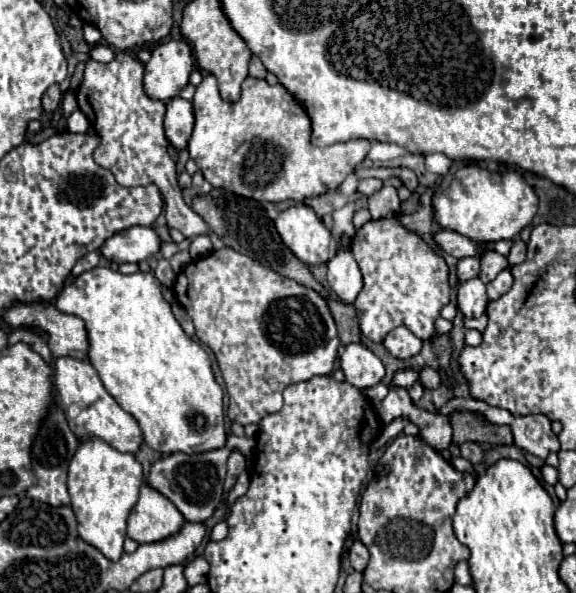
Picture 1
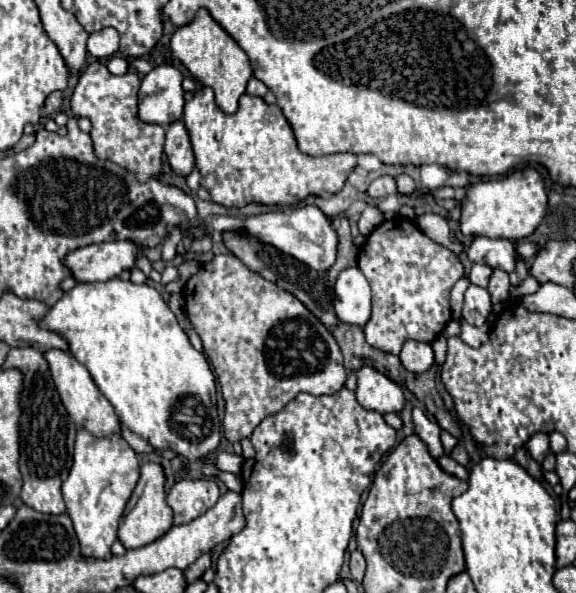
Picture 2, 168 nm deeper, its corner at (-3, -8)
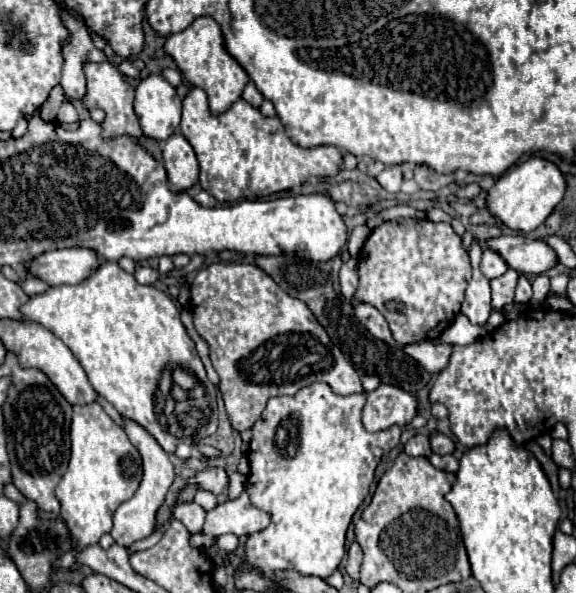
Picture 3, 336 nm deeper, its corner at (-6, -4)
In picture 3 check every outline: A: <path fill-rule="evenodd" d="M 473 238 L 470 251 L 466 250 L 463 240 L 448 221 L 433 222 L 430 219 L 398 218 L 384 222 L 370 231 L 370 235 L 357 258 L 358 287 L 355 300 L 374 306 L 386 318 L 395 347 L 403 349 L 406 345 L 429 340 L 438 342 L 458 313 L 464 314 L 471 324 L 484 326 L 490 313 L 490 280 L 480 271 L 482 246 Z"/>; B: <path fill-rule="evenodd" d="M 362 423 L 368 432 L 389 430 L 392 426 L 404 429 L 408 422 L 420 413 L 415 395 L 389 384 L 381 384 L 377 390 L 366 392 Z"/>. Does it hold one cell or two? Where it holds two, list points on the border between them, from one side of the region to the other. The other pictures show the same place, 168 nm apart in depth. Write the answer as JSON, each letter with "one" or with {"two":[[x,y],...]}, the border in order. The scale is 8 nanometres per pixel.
{"A":{"two":[[469,251],[468,259],[471,277],[465,287],[464,299],[460,304],[461,312]]},"B":"one"}

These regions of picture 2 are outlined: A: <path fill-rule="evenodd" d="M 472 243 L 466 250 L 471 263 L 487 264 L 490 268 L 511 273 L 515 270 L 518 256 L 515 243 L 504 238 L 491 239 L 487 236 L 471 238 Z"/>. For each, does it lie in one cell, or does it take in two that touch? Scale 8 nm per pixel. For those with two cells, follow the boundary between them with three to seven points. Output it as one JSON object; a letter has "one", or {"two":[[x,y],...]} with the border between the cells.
{"A":"one"}

